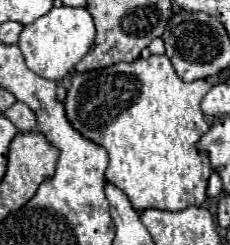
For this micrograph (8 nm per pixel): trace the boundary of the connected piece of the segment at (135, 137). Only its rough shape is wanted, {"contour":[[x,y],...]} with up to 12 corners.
{"contour":[[75,73],[65,111],[139,209],[205,201],[207,79]]}

